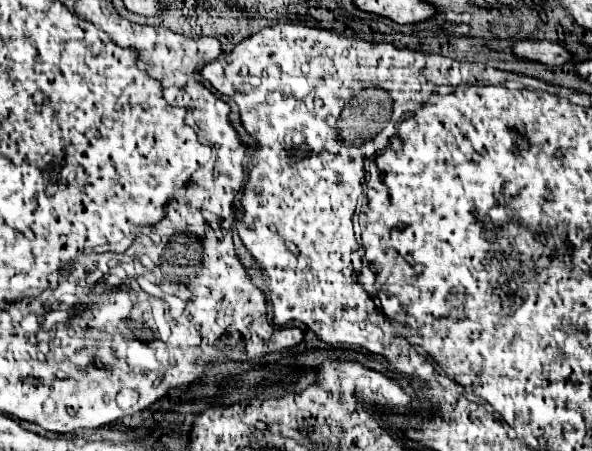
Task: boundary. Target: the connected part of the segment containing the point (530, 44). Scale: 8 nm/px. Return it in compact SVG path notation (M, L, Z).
M520 40L514 44L512 52L520 58L538 60L548 66L564 66L572 60L572 52L552 40Z

